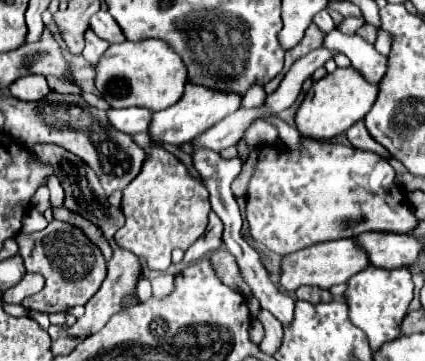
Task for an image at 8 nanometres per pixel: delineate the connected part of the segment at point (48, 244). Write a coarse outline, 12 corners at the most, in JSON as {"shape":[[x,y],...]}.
{"shape":[[52,220],[16,236],[28,272],[44,288],[28,310],[86,304],[106,262],[80,228]]}

